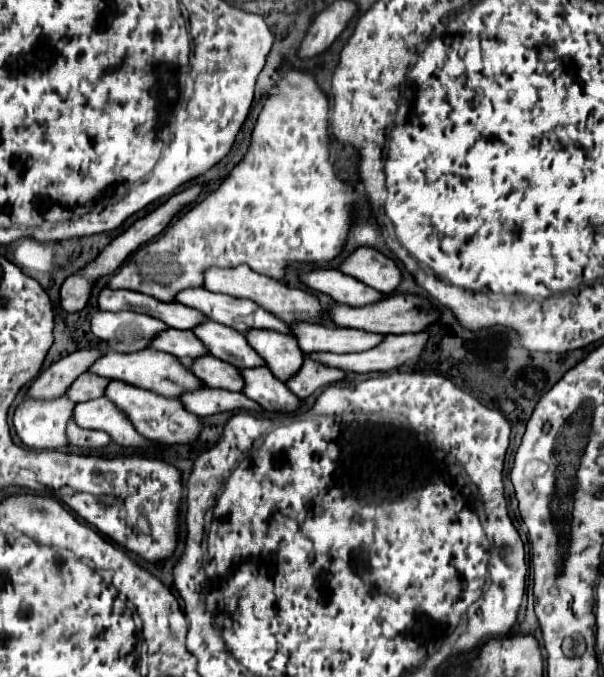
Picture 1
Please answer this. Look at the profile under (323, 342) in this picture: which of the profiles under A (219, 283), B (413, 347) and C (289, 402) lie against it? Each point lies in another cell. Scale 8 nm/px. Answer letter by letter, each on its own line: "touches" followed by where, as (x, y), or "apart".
A: touches (305, 320)
B: touches (345, 352)
C: apart

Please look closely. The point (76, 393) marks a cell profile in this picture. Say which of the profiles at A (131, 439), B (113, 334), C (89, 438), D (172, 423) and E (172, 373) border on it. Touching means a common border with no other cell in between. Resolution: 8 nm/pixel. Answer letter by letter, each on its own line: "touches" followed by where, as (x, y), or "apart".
A: touches (89, 400)
B: apart
C: apart
D: touches (105, 386)
E: touches (98, 375)

